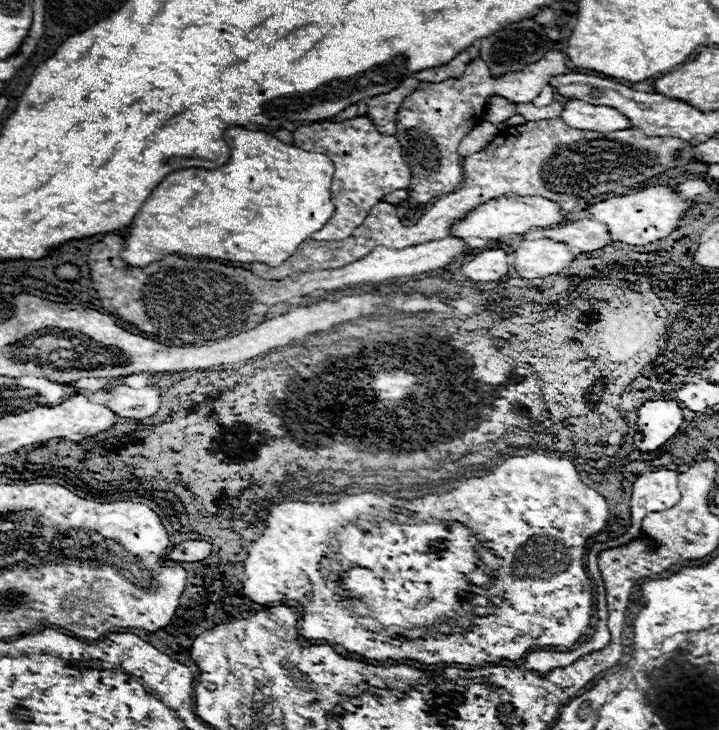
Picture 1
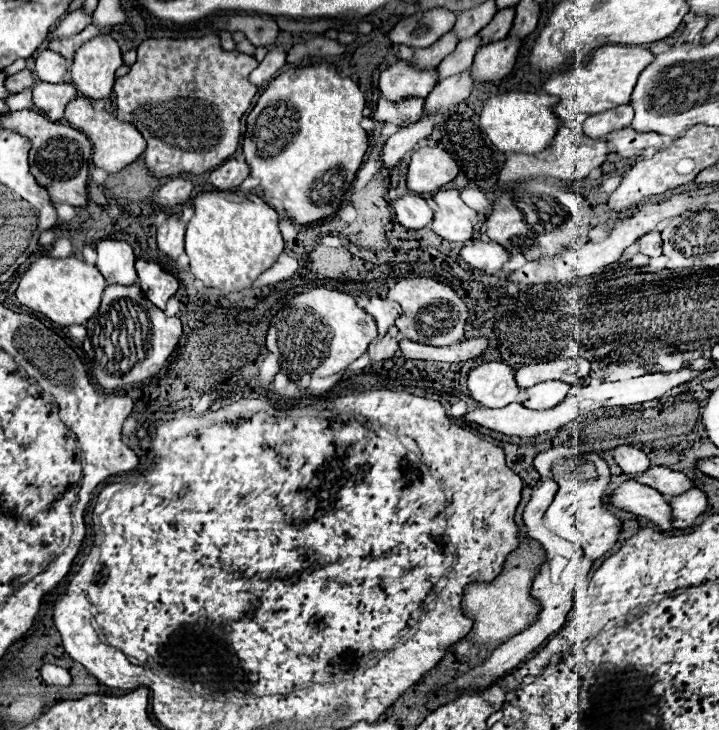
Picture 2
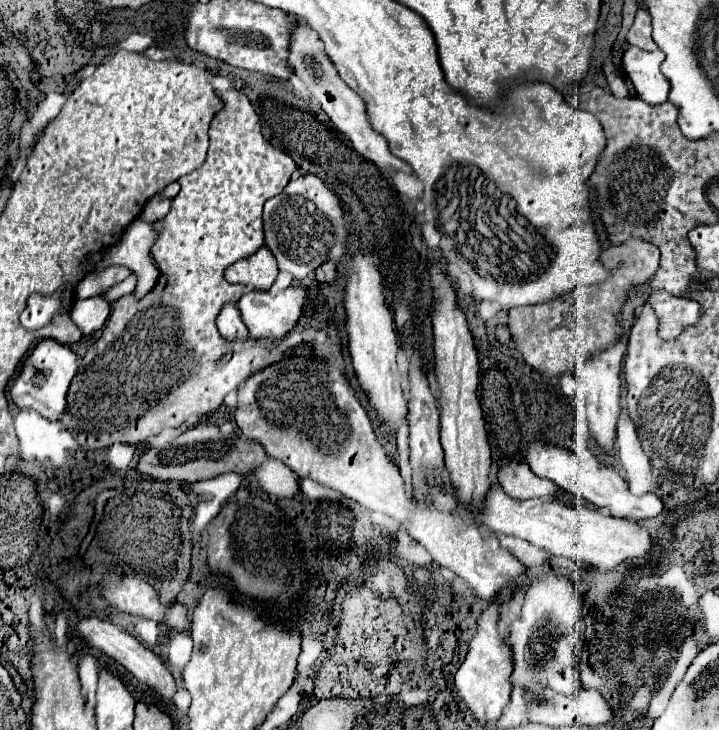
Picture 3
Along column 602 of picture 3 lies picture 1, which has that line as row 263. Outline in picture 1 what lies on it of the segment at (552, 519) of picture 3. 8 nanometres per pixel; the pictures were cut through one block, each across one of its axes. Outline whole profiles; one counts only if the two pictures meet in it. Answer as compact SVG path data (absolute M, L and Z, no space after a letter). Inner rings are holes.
M550 238L522 240L514 252L514 270L520 278L546 278L550 274L562 272L570 262L570 252L566 244L554 242Z

